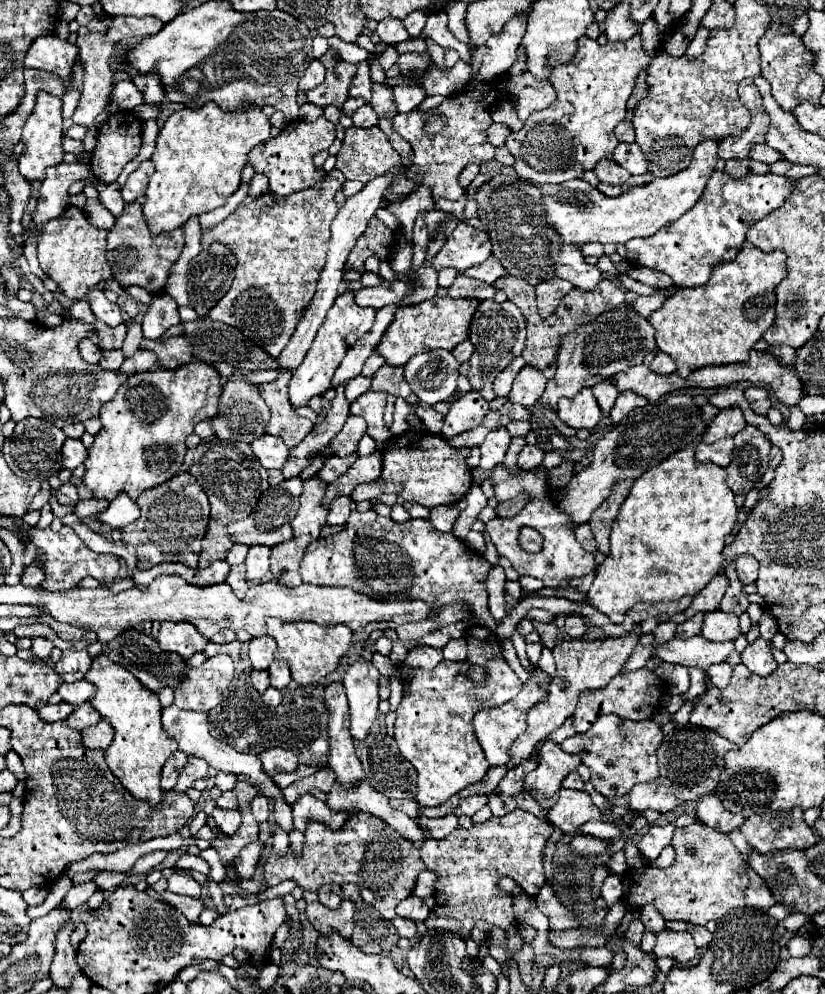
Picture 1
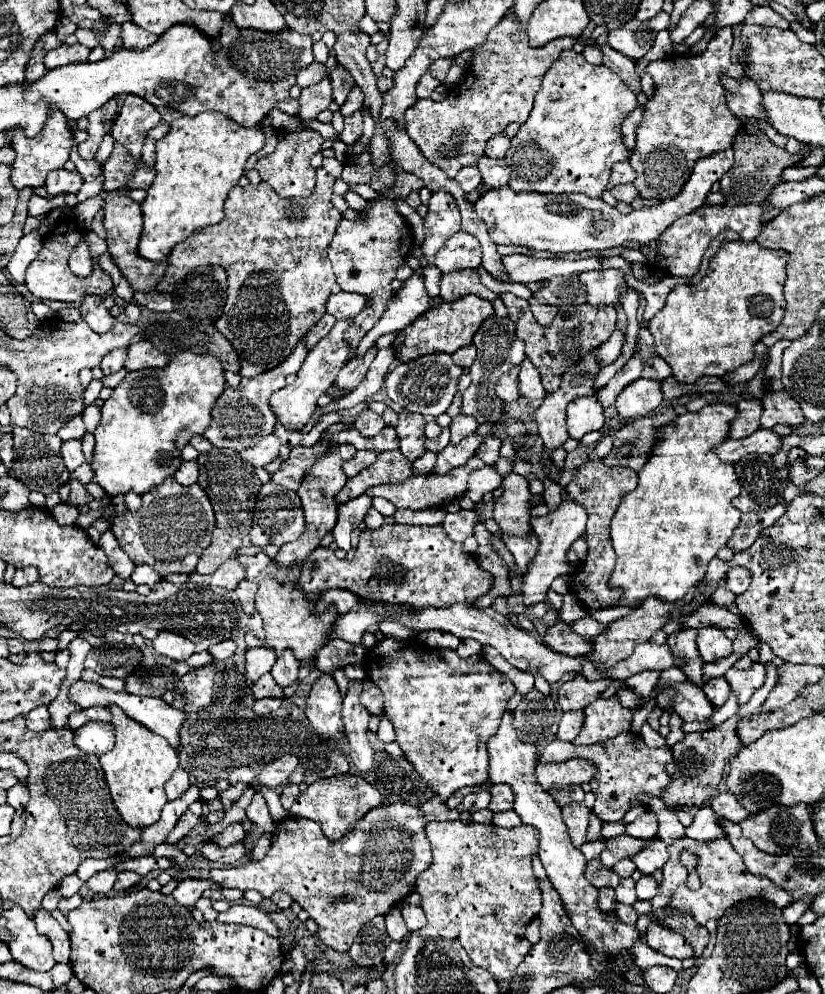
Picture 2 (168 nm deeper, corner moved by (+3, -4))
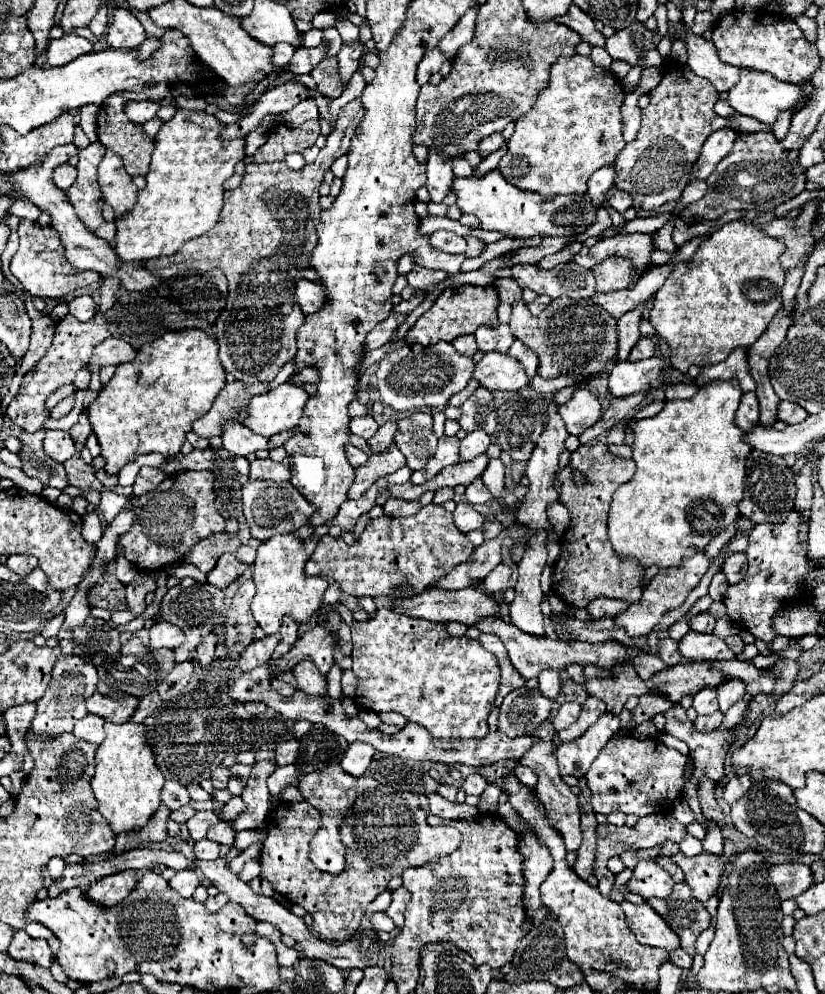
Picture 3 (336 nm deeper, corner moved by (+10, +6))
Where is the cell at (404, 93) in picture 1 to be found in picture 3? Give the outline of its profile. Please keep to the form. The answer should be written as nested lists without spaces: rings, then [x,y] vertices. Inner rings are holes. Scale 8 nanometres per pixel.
[[[438,47],[430,49],[430,51],[422,57],[422,61],[420,61],[420,65],[418,65],[416,81],[418,81],[420,85],[426,85],[428,79],[430,79],[430,75],[432,75],[432,73],[438,73],[440,67],[442,67],[442,63],[446,63],[446,61],[448,61],[448,55],[446,55],[446,53],[442,53]]]

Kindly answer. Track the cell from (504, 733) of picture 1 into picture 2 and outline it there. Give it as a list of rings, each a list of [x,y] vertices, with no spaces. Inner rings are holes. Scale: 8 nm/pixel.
[[[505,711],[499,723],[499,729],[495,735],[487,739],[487,753],[489,753],[489,781],[491,783],[509,783],[515,793],[515,805],[513,811],[521,817],[523,823],[533,825],[541,833],[541,843],[539,843],[539,859],[547,871],[549,881],[561,895],[567,915],[575,929],[581,933],[581,937],[595,947],[603,955],[617,955],[619,951],[631,953],[631,945],[639,939],[639,933],[635,927],[621,923],[617,917],[607,917],[599,911],[597,907],[597,887],[593,887],[583,871],[587,865],[585,855],[571,843],[565,823],[561,819],[561,807],[553,801],[549,793],[543,791],[543,787],[537,783],[535,777],[535,767],[537,767],[537,747],[533,743],[525,743],[519,739],[515,721],[513,721],[513,711]]]

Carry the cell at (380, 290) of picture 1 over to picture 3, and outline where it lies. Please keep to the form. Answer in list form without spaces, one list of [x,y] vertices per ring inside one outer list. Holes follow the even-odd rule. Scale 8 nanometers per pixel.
[[[308,279],[296,281],[294,295],[296,295],[296,301],[298,301],[300,309],[306,315],[314,313],[314,309],[318,309],[318,305],[322,305],[322,289],[318,289],[316,281],[308,281]]]

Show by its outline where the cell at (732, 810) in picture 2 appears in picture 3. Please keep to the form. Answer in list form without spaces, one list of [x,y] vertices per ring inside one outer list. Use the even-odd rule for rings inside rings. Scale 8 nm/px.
[[[742,775],[742,777],[732,777],[726,785],[724,785],[724,799],[732,805],[736,803],[752,785],[750,775]]]

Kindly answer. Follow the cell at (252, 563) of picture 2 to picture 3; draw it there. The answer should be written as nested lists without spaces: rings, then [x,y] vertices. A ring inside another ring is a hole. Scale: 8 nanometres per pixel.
[[[250,539],[248,545],[242,545],[242,547],[236,551],[238,561],[250,565],[250,563],[254,561],[254,557],[256,557],[256,549],[258,549],[260,545],[262,545],[262,541],[258,541],[258,539]]]

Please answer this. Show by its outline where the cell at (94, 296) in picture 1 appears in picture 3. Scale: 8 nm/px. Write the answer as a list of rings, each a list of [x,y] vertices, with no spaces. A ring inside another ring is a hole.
[[[80,295],[68,303],[68,309],[70,309],[70,315],[76,317],[78,321],[90,321],[96,313],[96,303],[90,295]]]

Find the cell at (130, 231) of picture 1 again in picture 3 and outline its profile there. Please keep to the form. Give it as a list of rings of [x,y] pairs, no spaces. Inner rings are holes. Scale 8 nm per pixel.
[[[106,151],[98,165],[98,183],[102,189],[104,203],[112,205],[116,217],[130,211],[136,205],[136,185],[132,177],[124,171],[122,159],[114,151]]]

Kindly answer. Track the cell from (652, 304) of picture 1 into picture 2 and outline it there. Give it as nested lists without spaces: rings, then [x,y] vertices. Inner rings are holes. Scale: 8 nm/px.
[[[615,329],[613,331],[613,335],[601,345],[601,363],[603,365],[609,365],[611,361],[615,361],[617,357],[619,357],[619,353],[621,353],[621,347],[623,347],[623,331],[621,329]]]

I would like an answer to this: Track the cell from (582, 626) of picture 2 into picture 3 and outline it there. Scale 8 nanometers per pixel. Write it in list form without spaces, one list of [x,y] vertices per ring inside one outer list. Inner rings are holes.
[[[598,597],[586,609],[594,619],[602,619],[602,617],[614,617],[614,615],[626,611],[628,607],[630,607],[628,601],[618,601],[618,599],[610,599],[610,597]]]

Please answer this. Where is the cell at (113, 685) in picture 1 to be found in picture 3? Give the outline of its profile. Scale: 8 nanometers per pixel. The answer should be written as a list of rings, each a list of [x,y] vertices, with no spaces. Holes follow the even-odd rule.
[[[106,723],[106,739],[96,751],[96,773],[92,791],[98,801],[98,813],[108,821],[114,835],[130,833],[146,827],[160,805],[164,775],[156,767],[150,745],[146,745],[146,727],[136,723]]]

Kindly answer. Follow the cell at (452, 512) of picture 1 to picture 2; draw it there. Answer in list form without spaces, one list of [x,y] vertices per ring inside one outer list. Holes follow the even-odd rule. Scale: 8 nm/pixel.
[[[457,511],[457,513],[447,513],[441,527],[449,535],[449,539],[463,543],[469,535],[473,535],[475,527],[475,513],[473,511]]]

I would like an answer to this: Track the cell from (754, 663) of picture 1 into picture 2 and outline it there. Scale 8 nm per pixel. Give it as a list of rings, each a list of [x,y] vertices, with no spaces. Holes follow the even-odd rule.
[[[761,661],[753,663],[749,669],[731,667],[725,673],[725,679],[731,685],[731,689],[735,691],[739,705],[745,705],[751,699],[751,695],[765,683],[765,667]]]

